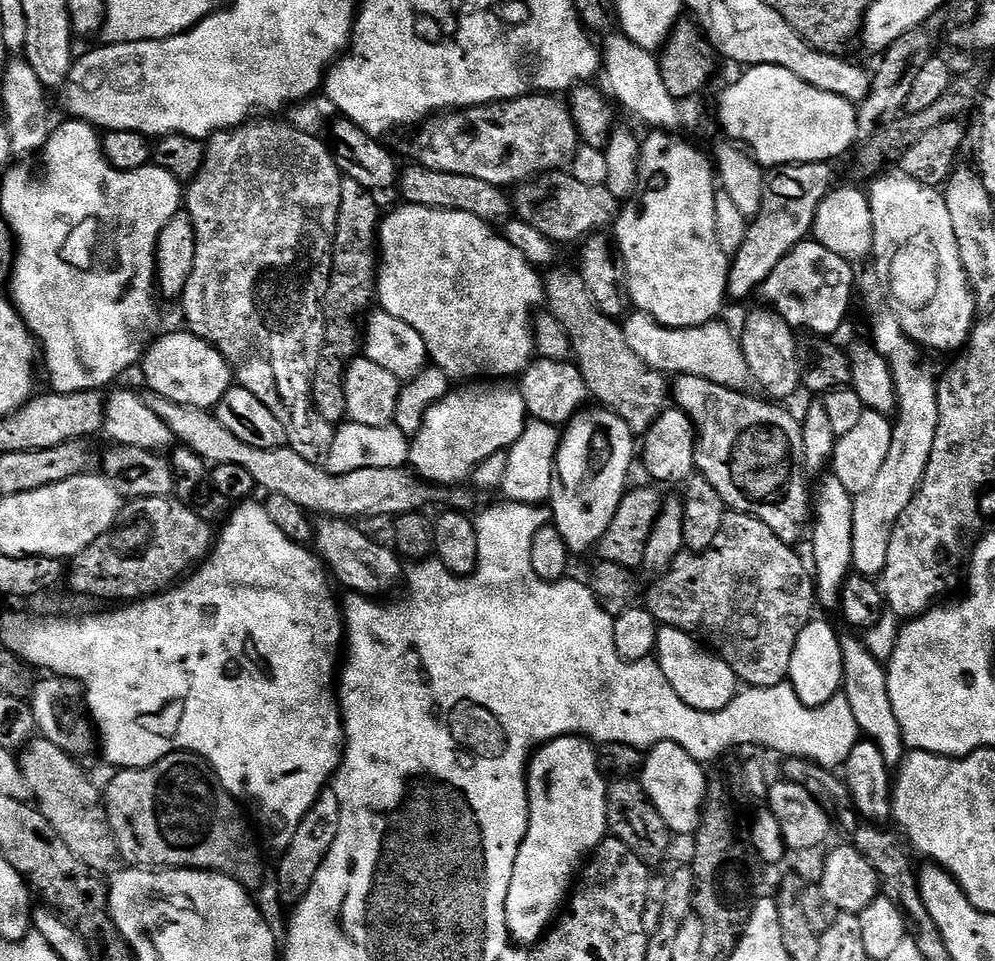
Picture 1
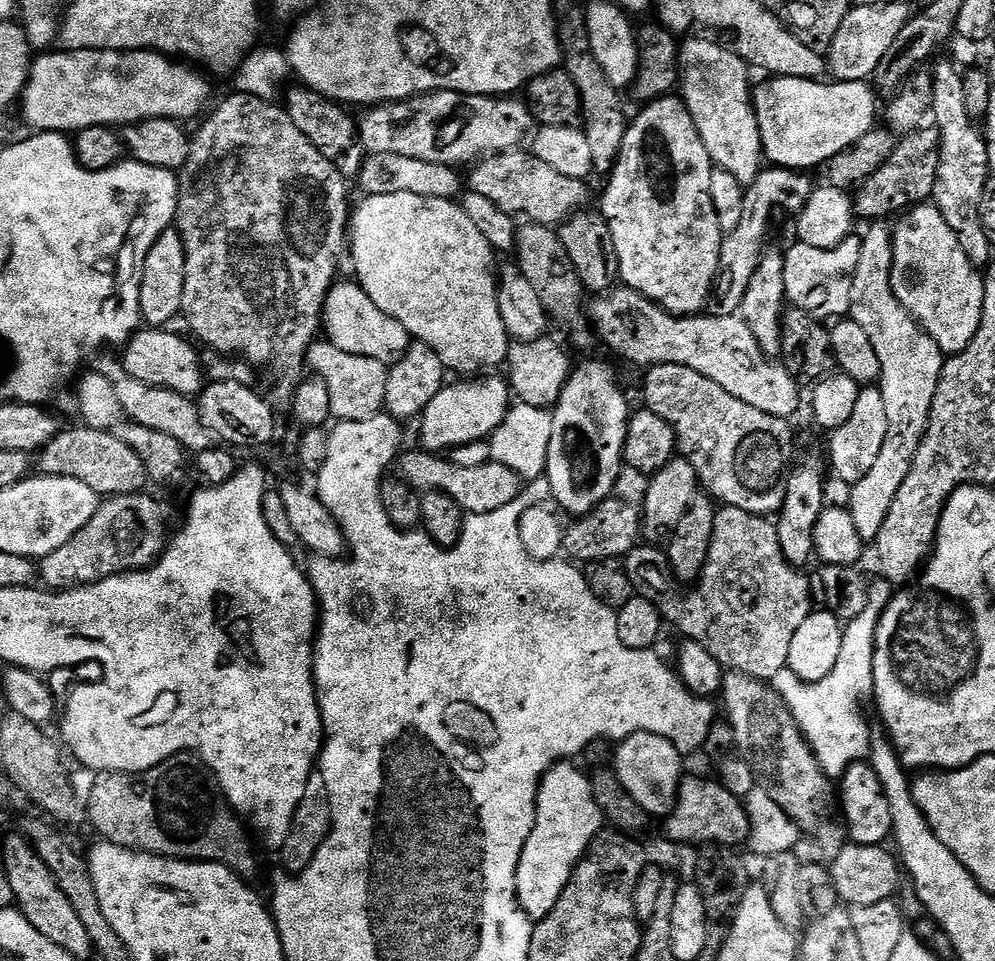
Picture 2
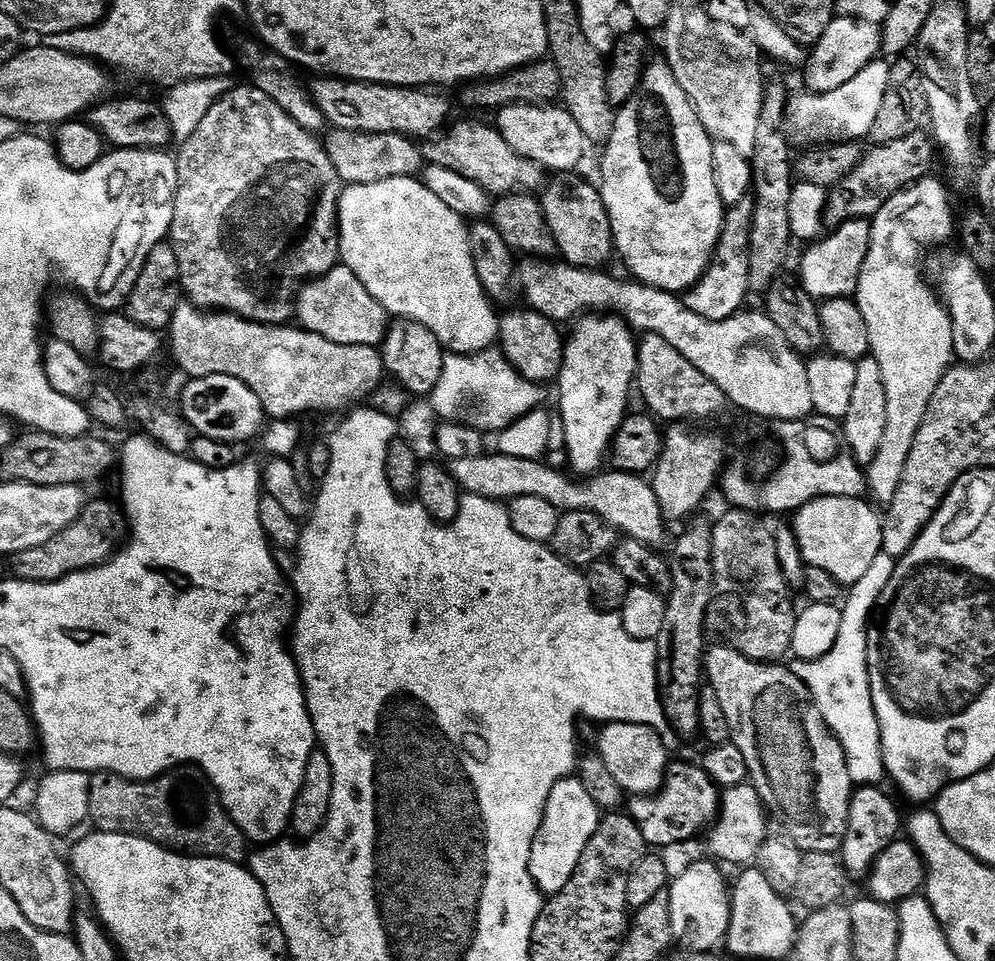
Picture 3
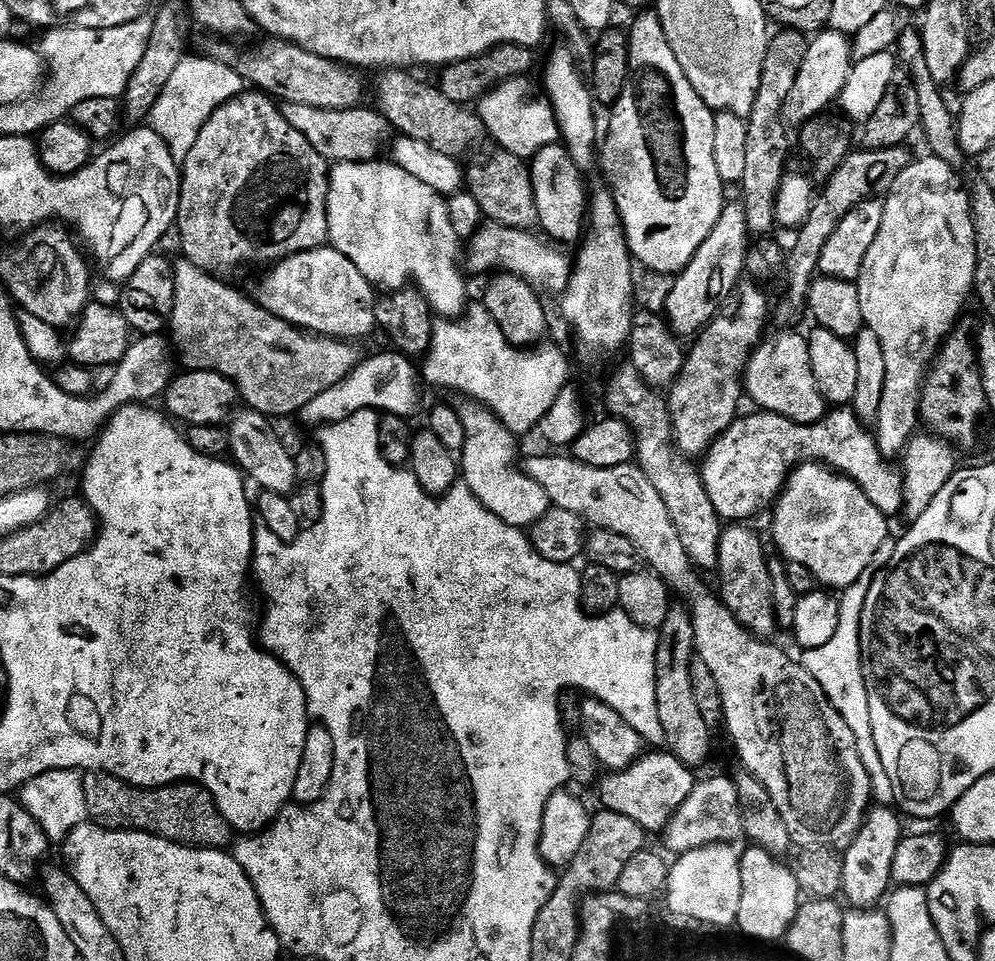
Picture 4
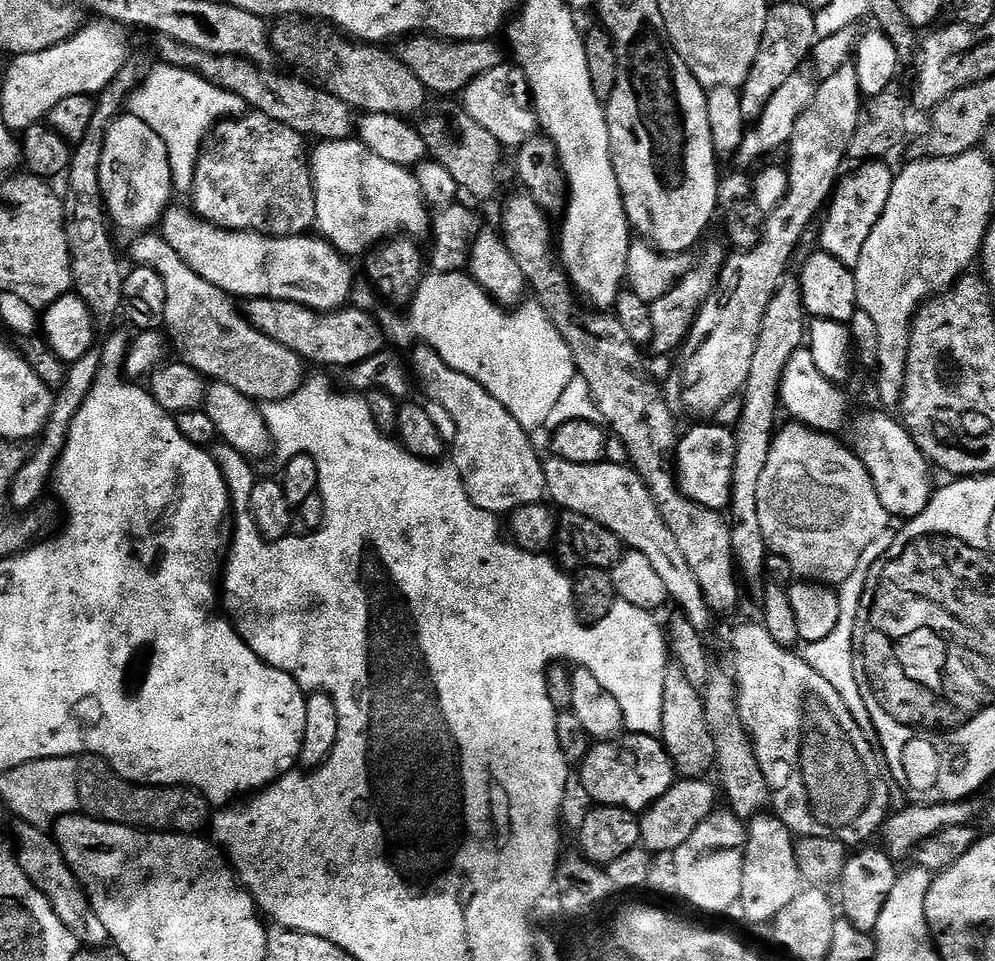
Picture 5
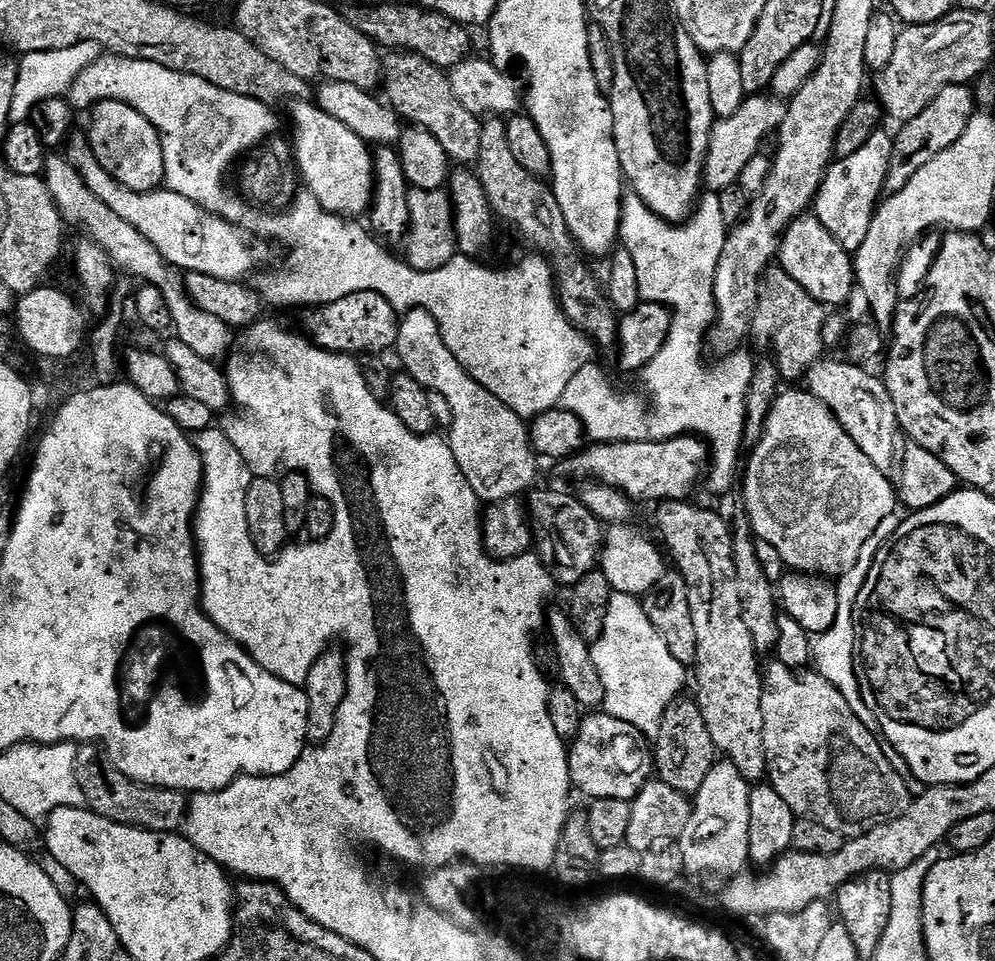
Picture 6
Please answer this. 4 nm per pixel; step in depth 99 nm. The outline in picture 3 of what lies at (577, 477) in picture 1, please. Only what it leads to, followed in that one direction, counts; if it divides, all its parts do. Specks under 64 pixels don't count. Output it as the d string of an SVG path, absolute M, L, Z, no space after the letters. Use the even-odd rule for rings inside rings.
M584 314L575 321L572 337L564 345L564 361L560 367L560 416L558 423L564 428L563 451L568 451L571 471L577 477L587 478L605 467L604 456L609 455L616 431L620 429L628 408L628 395L633 395L636 378L637 337L633 329L616 314Z

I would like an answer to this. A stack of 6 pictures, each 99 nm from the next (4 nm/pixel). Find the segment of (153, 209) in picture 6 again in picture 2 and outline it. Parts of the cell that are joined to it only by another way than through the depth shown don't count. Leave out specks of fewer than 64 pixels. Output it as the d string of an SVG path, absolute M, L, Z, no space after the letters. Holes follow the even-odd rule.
M333 283L332 288L328 292L328 297L324 299L324 315L322 317L323 335L338 350L346 350L346 354L354 354L362 358L374 358L385 362L395 361L403 356L408 349L410 337L406 326L402 326L402 322L398 322L394 318L390 318L382 310L378 310L378 306L374 306L374 302L370 298L370 294L366 294L366 290L360 287L359 283L352 284Z

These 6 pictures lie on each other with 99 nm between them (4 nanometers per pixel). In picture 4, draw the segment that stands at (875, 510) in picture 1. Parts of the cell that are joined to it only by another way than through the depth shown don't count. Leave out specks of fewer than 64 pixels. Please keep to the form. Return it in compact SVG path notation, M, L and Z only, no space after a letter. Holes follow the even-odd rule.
M928 154L925 157L925 160L913 159L888 189L878 238L874 238L870 250L866 250L866 262L862 262L862 270L854 281L862 302L865 325L878 334L886 358L882 404L874 423L876 445L886 458L899 457L908 441L917 435L924 377L934 359L934 348L928 344L943 341L957 327L956 319L976 286L976 239L969 189L956 177L959 176L957 169L937 156Z

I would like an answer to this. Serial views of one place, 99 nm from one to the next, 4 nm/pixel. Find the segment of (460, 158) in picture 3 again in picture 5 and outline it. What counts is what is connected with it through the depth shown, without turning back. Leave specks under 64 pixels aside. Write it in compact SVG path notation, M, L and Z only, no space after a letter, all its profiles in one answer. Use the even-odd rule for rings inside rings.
M284 18L280 24L271 29L270 39L272 41L272 51L277 57L280 56L288 64L293 64L296 68L301 68L305 77L311 78L317 85L323 87L324 91L337 96L342 102L346 102L348 107L359 110L367 114L390 114L401 118L413 118L424 108L424 103L430 100L430 94L418 82L415 74L406 67L395 51L387 52L389 49L375 44L357 42L343 34L337 29L323 22L309 22L304 18Z

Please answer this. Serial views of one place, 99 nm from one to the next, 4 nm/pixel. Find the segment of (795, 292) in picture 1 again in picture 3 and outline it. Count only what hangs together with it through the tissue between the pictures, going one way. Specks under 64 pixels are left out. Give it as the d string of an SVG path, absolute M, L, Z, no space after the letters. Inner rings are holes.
M867 219L847 220L805 247L808 249L800 260L798 280L816 302L833 300L838 296L855 297L862 262L866 262L866 254L870 250L871 233L872 225Z

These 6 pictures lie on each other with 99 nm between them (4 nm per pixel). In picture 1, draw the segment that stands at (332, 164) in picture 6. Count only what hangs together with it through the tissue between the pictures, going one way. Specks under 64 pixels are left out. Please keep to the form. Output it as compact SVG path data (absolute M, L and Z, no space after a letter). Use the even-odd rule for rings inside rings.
M407 202L393 207L380 222L376 277L379 307L394 318L402 318L406 326L414 326L426 342L431 363L456 382L516 378L534 359L532 323L534 313L546 300L544 282L528 259L492 228L489 221L474 218L474 214Z

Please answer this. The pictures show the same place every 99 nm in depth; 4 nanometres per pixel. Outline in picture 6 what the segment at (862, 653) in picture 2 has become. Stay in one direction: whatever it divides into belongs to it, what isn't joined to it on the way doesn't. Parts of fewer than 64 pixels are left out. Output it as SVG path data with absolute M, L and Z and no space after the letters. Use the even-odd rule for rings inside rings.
M875 547L864 548L858 562L854 562L854 566L845 576L839 577L836 584L838 618L834 618L834 626L830 626L830 630L819 633L815 637L812 645L812 660L815 671L819 672L822 678L826 678L826 682L830 682L838 689L842 698L846 698L846 702L854 710L854 714L867 725L873 723L872 711L870 706L866 706L866 702L862 698L860 680L856 676L856 603L858 602L858 594L868 577L868 572L872 568L872 560L875 556Z

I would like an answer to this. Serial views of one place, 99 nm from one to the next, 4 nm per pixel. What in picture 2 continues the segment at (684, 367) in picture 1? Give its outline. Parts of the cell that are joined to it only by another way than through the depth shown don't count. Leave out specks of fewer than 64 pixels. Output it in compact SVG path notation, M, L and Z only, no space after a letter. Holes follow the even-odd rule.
M617 286L611 292L597 295L596 300L587 305L586 311L590 323L599 339L604 340L616 352L621 352L632 364L677 364L686 366L690 370L698 370L706 378L718 382L726 394L734 394L746 406L754 406L754 410L762 410L766 414L774 414L785 418L792 415L800 408L801 385L783 363L773 362L765 356L758 346L758 338L754 338L750 326L739 316L718 316L715 314L697 314L694 316L673 316L671 312L664 311L659 304L647 300L632 288Z

